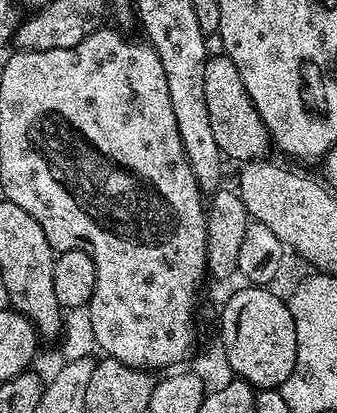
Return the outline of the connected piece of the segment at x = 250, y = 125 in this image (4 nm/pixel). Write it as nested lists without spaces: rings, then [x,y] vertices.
[[[225,54],[212,55],[205,66],[205,106],[209,106],[209,123],[213,125],[213,138],[217,138],[219,151],[228,161],[258,160],[268,155],[267,148],[272,147],[271,136],[261,122],[261,114],[257,114],[257,106],[249,98],[245,90],[245,82],[241,82],[241,74],[237,74],[237,66]]]

